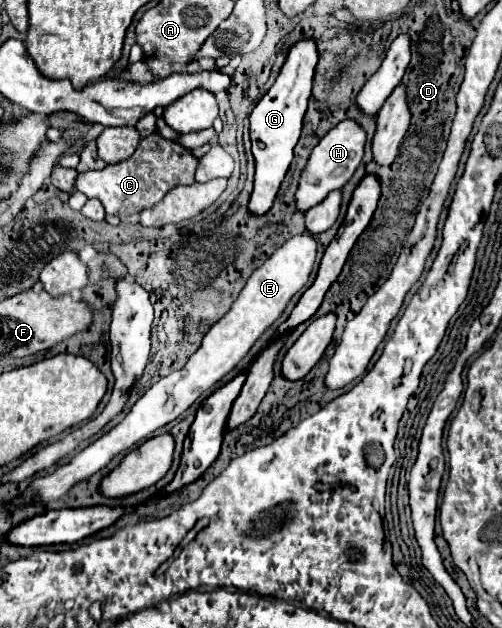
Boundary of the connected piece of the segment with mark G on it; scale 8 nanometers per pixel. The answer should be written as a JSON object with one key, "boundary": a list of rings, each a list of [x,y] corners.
{"boundary":[[[302,40],[296,46],[292,46],[274,86],[262,96],[262,100],[256,104],[256,108],[250,114],[250,140],[252,140],[256,174],[254,174],[254,190],[248,202],[248,212],[254,216],[262,216],[272,208],[276,192],[292,162],[292,150],[300,138],[302,118],[312,90],[316,62],[318,62],[318,50],[314,40]]]}

